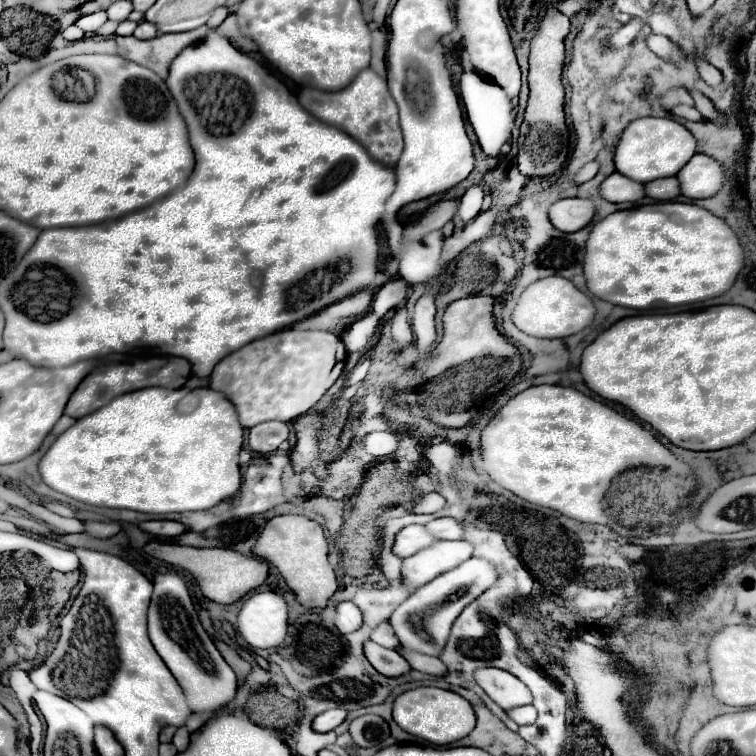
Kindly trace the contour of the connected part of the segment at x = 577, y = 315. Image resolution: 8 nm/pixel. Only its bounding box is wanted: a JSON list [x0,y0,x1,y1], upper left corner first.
[512,276,596,338]

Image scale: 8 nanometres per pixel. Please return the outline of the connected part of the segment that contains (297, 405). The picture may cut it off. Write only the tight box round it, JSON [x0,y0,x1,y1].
[210,328,346,428]

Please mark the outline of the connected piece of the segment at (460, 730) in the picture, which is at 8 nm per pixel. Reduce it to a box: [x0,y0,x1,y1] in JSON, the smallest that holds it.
[392,686,476,746]

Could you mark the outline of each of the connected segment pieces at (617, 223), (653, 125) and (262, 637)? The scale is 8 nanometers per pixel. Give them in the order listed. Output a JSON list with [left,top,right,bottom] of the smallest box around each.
[[584,202,744,310],[614,118,696,184],[236,592,288,648]]

